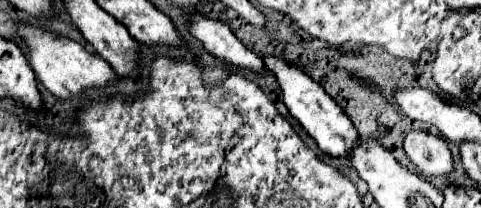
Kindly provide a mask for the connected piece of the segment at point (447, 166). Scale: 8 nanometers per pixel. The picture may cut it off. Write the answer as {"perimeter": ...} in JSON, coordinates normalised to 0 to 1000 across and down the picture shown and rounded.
{"perimeter":[[[852,630],[840,668],[840,726],[865,813],[886,851],[931,851],[944,822],[931,688],[886,630]]]}

